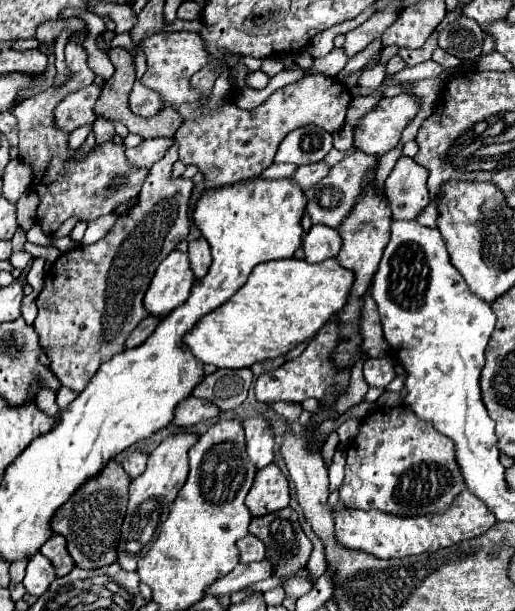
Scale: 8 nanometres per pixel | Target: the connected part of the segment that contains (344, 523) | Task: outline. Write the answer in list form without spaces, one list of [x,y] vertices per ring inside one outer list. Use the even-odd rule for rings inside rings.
[[[463,490],[455,496],[447,512],[437,512],[435,516],[395,516],[383,514],[379,510],[335,510],[335,536],[351,550],[363,550],[379,558],[405,558],[423,552],[437,552],[441,548],[453,546],[461,540],[471,540],[481,536],[495,524],[493,512],[471,492]]]

